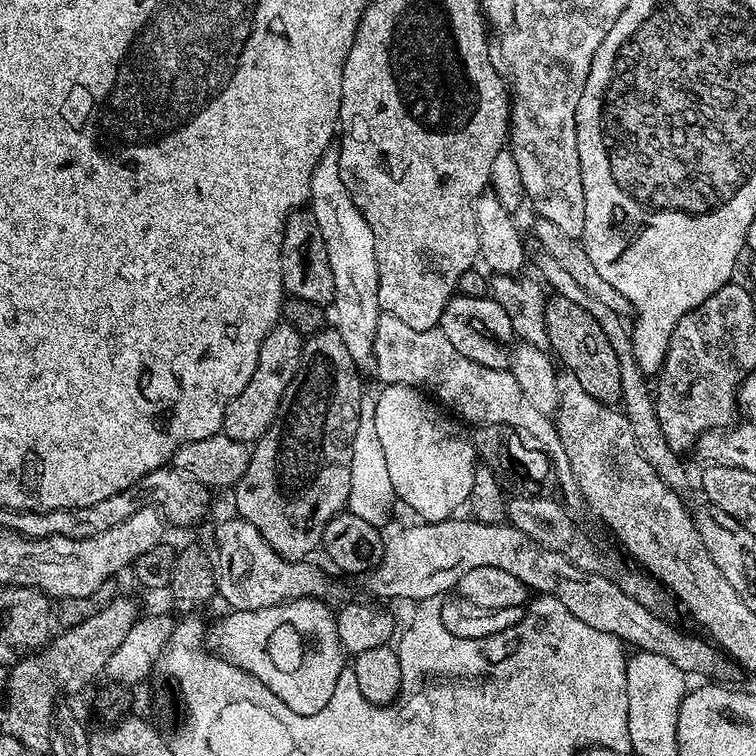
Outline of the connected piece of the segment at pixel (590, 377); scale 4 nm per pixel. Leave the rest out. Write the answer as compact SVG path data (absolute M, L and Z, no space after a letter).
M552 294L544 301L546 314L546 334L548 348L554 353L555 359L561 365L565 364L567 371L578 382L582 382L582 390L598 398L598 402L613 406L620 404L622 394L622 370L618 370L618 354L610 347L606 334L602 334L602 326L578 306L575 299L568 294Z

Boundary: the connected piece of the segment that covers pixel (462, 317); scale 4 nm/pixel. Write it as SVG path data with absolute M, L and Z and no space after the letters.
M457 294L449 300L438 326L444 331L446 338L450 338L458 354L487 368L509 367L512 358L510 345L513 343L514 333L510 326L510 318L506 318L506 310L502 310L502 306L498 306L496 300L488 296L470 298Z

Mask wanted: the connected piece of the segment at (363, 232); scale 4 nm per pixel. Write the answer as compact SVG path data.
M335 151L322 154L318 166L314 166L310 178L310 211L322 230L322 242L326 246L326 258L330 258L330 270L334 273L334 298L330 305L336 311L334 326L350 350L356 367L361 370L371 369L374 361L374 334L378 330L381 318L378 302L378 258L374 254L374 234L354 202L346 182L342 182L340 158Z

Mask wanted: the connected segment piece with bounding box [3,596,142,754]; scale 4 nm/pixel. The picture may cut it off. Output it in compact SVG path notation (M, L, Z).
M120 596L117 600L109 602L105 608L97 610L93 616L80 620L69 632L53 635L47 647L41 654L28 654L25 660L11 665L8 674L8 703L3 709L4 728L7 735L13 736L28 748L33 754L47 753L52 747L52 726L58 701L56 701L56 688L60 692L80 692L96 675L103 673L108 665L117 659L118 653L123 649L130 630L141 619L142 611L128 596Z

